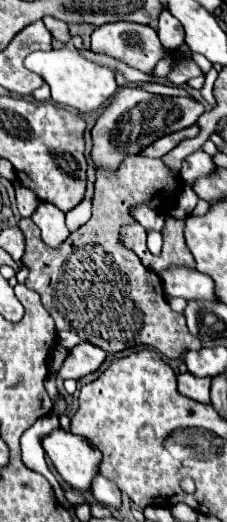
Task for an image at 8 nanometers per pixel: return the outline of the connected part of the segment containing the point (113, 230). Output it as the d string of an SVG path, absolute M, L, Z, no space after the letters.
M130 156L116 174L98 174L92 218L72 232L60 248L46 246L30 218L18 222L26 236L26 252L22 256L22 262L30 268L26 286L40 294L44 308L56 322L56 330L76 332L106 354L146 344L166 358L180 358L184 352L202 346L188 332L184 316L172 312L159 276L144 268L140 258L120 242L120 228L136 222L130 212L134 206L148 204L160 214L170 212L180 188L180 176L162 158Z

